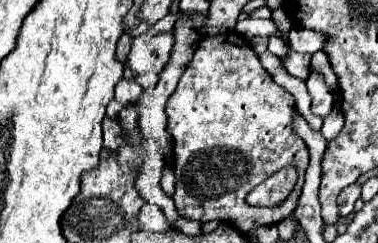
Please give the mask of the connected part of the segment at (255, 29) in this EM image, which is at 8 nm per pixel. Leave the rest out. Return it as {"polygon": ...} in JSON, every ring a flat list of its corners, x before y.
{"polygon":[[256,18,238,20,236,32,248,40,254,36,272,36,272,34,276,34,278,38,288,38,288,32,280,32,272,20,256,20]]}

